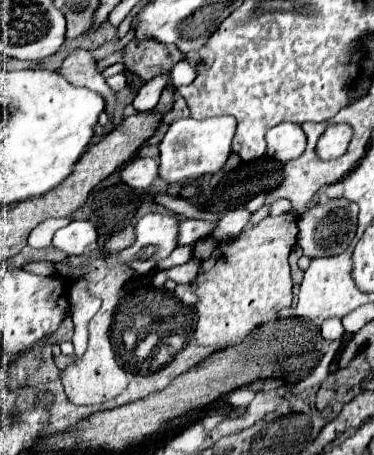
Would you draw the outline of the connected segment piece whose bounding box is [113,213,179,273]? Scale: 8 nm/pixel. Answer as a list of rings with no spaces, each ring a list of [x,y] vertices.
[[[159,213],[145,215],[133,227],[135,241],[113,255],[121,263],[129,265],[135,273],[149,273],[155,261],[165,259],[177,247],[175,245],[177,227],[179,221],[175,217]]]

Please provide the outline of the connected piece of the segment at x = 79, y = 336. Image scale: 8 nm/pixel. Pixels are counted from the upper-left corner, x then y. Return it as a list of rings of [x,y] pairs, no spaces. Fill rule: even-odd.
[[[81,279],[73,283],[67,299],[71,303],[71,317],[73,317],[73,323],[75,323],[75,335],[73,335],[75,355],[79,357],[83,353],[83,349],[87,347],[87,323],[99,311],[99,299],[91,297],[85,291],[85,285],[83,285]]]

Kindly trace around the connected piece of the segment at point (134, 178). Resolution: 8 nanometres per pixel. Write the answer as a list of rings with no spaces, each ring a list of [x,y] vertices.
[[[135,157],[123,171],[121,179],[131,185],[133,189],[149,189],[157,181],[159,165],[155,159],[149,157]]]

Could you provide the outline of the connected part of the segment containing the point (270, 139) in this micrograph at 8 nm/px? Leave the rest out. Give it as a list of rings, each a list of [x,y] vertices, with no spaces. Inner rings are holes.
[[[279,123],[265,135],[267,141],[267,157],[273,157],[281,163],[297,159],[305,151],[305,133],[295,123]]]

